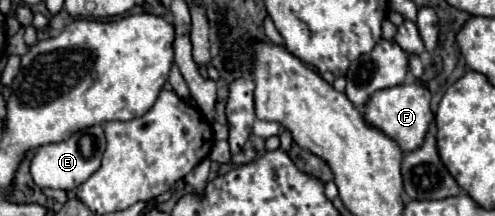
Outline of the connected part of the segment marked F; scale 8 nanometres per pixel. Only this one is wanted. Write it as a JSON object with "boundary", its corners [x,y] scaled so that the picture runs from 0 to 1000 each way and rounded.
{"boundary":[[[848,380],[792,398],[792,407],[764,417],[764,426],[752,435],[747,472],[735,500],[735,546],[739,546],[743,574],[760,583],[776,620],[784,620],[796,657],[804,657],[804,676],[816,704],[836,704],[840,685],[848,685],[857,667],[869,565],[877,556],[869,463],[873,463],[869,417]]]}

